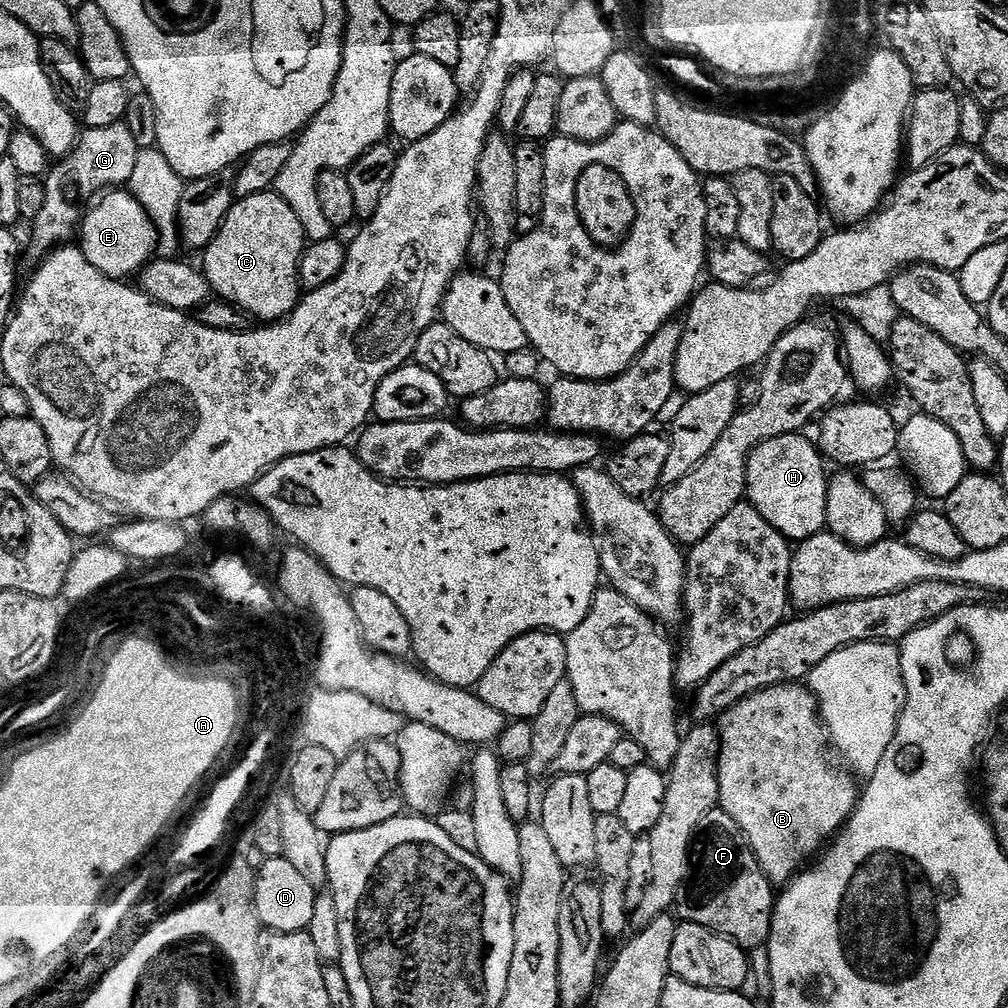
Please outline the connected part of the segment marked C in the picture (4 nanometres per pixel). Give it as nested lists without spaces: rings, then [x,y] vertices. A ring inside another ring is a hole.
[[[276,191],[254,194],[245,200],[237,199],[226,214],[218,234],[203,249],[202,271],[213,293],[227,304],[235,304],[260,322],[282,320],[294,311],[300,302],[300,259],[306,247],[304,227],[298,214]]]

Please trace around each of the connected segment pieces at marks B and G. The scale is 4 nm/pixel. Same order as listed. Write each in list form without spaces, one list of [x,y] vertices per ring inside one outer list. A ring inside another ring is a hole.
[[[803,683],[764,688],[761,692],[738,701],[719,717],[718,731],[719,807],[730,814],[734,822],[738,822],[742,834],[748,839],[748,845],[752,847],[752,853],[758,858],[762,870],[773,885],[787,885],[852,817],[858,803],[857,781],[847,771],[839,772],[828,761],[830,740],[826,735],[824,721],[820,719],[820,705]]]
[[[125,122],[115,124],[114,126],[84,128],[83,131],[79,133],[72,151],[59,162],[53,163],[51,167],[49,167],[46,175],[43,177],[45,201],[36,220],[31,221],[30,224],[30,228],[32,228],[32,252],[36,255],[36,258],[43,258],[47,256],[53,248],[67,245],[69,242],[77,239],[80,222],[86,215],[84,203],[86,203],[87,200],[89,200],[89,202],[95,201],[97,198],[113,190],[123,189],[125,185],[127,185],[130,174],[134,174],[134,165],[136,165],[138,154],[142,147],[138,136],[136,140],[136,132],[131,128],[130,124],[131,123]]]

